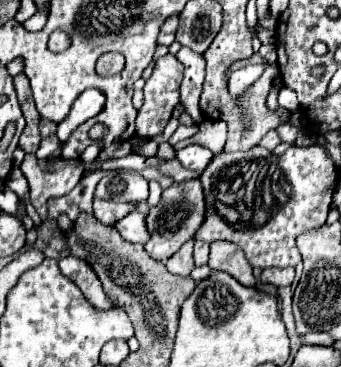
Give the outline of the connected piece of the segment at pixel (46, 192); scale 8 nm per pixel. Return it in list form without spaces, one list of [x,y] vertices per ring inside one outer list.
[[[26,154],[20,170],[24,172],[30,188],[30,198],[32,206],[38,210],[40,216],[46,218],[46,200],[52,196],[64,196],[68,194],[82,178],[84,168],[80,164],[70,164],[66,168],[48,172],[38,166],[36,154]]]

